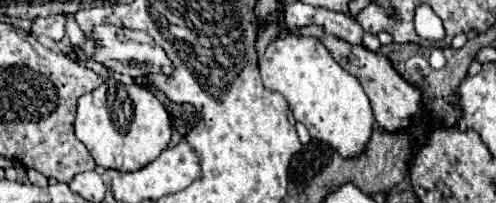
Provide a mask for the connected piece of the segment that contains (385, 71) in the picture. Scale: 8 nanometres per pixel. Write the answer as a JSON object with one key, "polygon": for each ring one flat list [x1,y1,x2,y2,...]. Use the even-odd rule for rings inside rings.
{"polygon":[[328,36,328,46,326,48,330,50,330,54,334,56,334,60,342,68,346,68,350,74,354,74,360,80,360,84,362,84,364,92,368,94,370,102,376,104,376,116,374,118,376,118,378,126,382,126,388,132,396,132,396,130,408,128,412,124,412,118,416,114,422,114,422,106,420,106,422,92,416,86,408,84,394,70,394,66,390,64,388,58,380,56,378,52,366,50,364,46,352,46,352,44,336,38,336,36]]}

